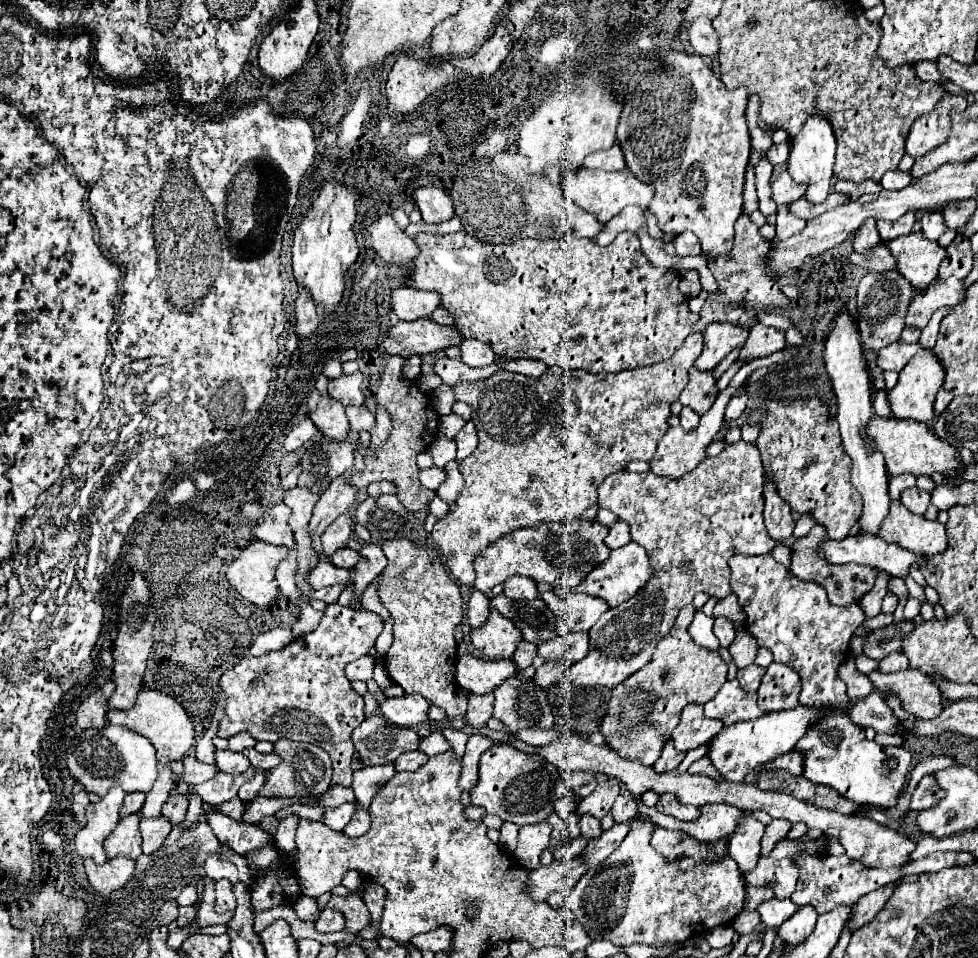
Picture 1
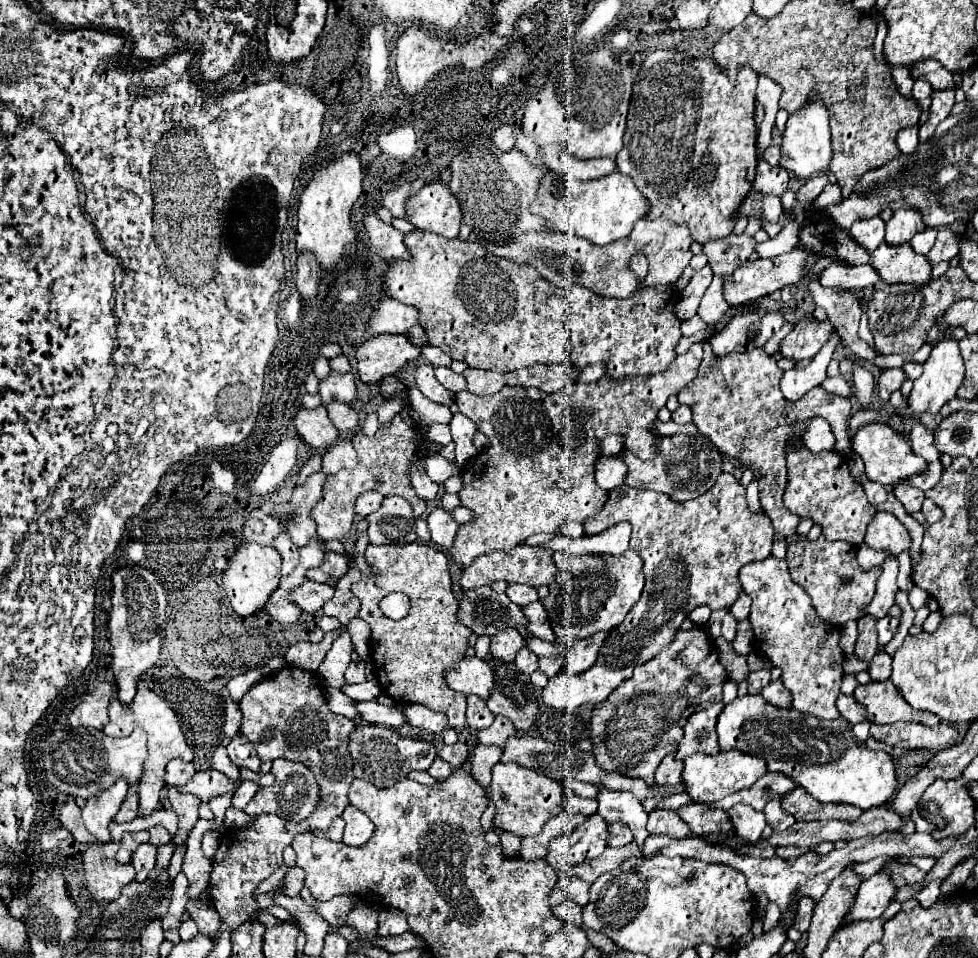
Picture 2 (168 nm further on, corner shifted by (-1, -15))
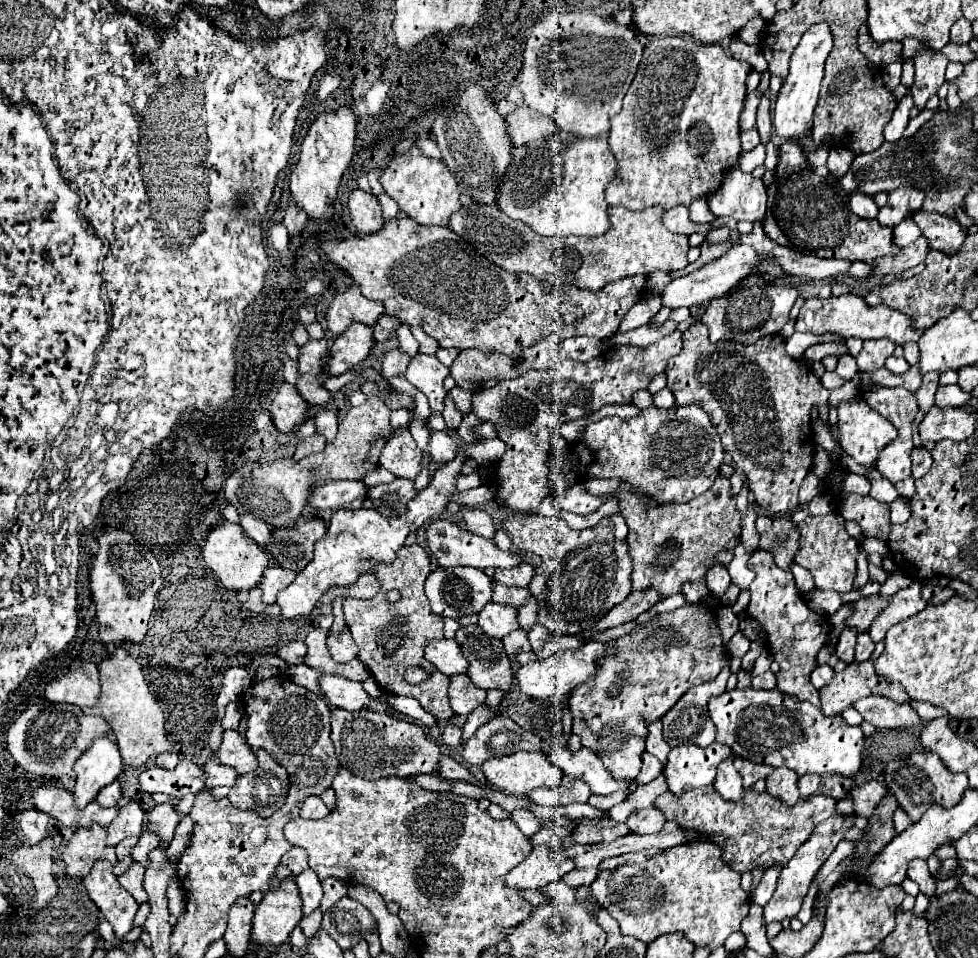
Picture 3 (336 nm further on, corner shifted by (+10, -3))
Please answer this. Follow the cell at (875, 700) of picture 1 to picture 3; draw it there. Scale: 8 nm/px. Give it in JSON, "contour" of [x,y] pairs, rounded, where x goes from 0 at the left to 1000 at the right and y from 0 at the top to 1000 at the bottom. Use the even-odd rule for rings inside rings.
{"contour":[[[838,694],[838,696],[834,696],[834,698],[832,698],[830,715],[832,715],[834,719],[840,719],[843,715],[847,715],[847,711],[849,711],[851,707],[853,707],[851,696],[847,696],[847,694]]]}

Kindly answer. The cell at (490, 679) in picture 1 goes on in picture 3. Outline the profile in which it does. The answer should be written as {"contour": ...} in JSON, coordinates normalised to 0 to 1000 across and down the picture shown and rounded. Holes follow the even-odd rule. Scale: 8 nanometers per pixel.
{"contour":[[[452,667],[448,671],[440,671],[436,675],[436,688],[448,696],[454,705],[472,705],[479,703],[479,688],[472,684],[468,671],[464,667]]]}

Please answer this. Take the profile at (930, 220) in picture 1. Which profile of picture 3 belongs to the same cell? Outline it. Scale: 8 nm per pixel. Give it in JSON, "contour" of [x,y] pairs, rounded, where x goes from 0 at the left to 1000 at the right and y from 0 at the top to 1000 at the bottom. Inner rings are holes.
{"contour":[[[924,229],[918,237],[914,237],[914,252],[918,254],[918,258],[926,258],[930,254],[935,254],[939,247],[943,245],[943,241],[939,241],[939,235],[935,233],[935,229]]]}

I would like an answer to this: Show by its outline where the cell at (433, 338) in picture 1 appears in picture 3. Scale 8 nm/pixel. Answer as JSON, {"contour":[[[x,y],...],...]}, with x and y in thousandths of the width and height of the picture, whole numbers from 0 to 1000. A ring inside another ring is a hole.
{"contour":[[[372,337],[358,339],[348,352],[344,352],[339,360],[339,375],[333,381],[335,391],[350,391],[358,387],[368,377],[376,375],[384,354],[380,352],[380,341]]]}

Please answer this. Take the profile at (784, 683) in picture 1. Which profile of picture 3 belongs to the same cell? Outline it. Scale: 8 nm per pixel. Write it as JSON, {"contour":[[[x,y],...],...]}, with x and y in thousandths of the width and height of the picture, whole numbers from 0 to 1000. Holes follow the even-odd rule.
{"contour":[[[783,700],[783,703],[775,705],[775,707],[771,707],[769,709],[769,717],[771,719],[783,719],[783,721],[787,721],[787,719],[793,717],[793,705],[789,700]]]}

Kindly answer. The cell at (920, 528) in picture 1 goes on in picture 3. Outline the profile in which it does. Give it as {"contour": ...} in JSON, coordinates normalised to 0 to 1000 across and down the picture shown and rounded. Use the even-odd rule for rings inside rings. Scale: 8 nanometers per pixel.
{"contour":[[[869,517],[865,525],[857,531],[863,542],[871,542],[879,548],[883,561],[894,561],[900,565],[908,563],[910,556],[910,527],[900,525],[892,519]]]}

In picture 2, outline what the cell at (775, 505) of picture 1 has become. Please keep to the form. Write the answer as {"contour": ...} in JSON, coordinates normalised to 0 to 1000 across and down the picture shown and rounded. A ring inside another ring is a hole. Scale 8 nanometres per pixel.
{"contour":[[[719,356],[719,366],[721,371],[713,394],[692,410],[694,421],[707,425],[709,442],[737,469],[737,473],[752,477],[760,487],[770,492],[776,502],[776,521],[780,533],[788,542],[792,556],[799,561],[811,561],[817,538],[801,527],[801,515],[807,502],[803,481],[805,462],[817,465],[821,460],[821,450],[831,435],[846,437],[850,448],[866,448],[872,423],[868,416],[850,412],[839,404],[829,406],[817,419],[805,419],[797,406],[801,387],[780,364],[731,375],[725,358]]]}

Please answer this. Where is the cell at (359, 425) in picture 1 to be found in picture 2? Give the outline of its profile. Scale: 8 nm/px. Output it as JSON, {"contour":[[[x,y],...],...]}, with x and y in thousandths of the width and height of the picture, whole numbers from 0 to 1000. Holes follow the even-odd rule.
{"contour":[[[334,421],[334,431],[338,442],[353,454],[361,454],[367,450],[367,433],[361,425],[353,421]]]}

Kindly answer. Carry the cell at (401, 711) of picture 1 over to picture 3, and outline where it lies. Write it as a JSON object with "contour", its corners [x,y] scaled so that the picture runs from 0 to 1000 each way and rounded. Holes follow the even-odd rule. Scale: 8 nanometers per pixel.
{"contour":[[[329,705],[327,717],[335,734],[342,738],[354,742],[368,742],[378,736],[378,725],[368,717],[368,711],[360,711],[344,705]]]}

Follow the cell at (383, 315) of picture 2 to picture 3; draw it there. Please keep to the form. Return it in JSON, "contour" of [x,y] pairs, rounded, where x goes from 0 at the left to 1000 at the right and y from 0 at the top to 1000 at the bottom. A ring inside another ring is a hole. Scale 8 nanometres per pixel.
{"contour":[[[360,297],[354,306],[344,308],[335,327],[335,346],[348,350],[360,337],[382,339],[393,329],[393,318],[389,314],[380,314],[368,306],[366,297]]]}

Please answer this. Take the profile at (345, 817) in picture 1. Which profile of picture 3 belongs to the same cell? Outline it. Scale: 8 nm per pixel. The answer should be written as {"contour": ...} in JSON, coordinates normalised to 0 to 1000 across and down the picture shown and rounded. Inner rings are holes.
{"contour":[[[313,832],[307,844],[307,853],[311,855],[331,855],[333,849],[337,849],[337,844],[329,838],[327,832]]]}

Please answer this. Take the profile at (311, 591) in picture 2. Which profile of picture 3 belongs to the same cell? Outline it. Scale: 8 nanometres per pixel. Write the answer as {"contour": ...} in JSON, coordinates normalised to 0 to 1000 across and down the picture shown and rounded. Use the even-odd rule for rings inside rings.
{"contour":[[[284,590],[272,592],[270,602],[266,606],[266,613],[270,617],[270,627],[272,629],[282,629],[282,619],[292,615],[294,609],[301,606],[301,602],[303,602],[303,598],[297,596],[297,594],[288,594]]]}

